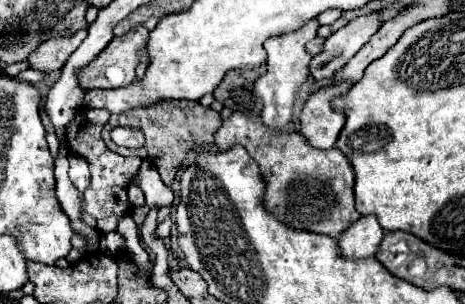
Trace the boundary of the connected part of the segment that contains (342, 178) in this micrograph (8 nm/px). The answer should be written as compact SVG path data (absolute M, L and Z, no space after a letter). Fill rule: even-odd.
M234 112L214 136L220 150L242 144L258 162L266 180L264 206L282 222L300 230L330 234L338 238L352 222L360 218L354 206L354 168L338 148L318 150L310 146L300 132L276 132L262 124L260 116Z

